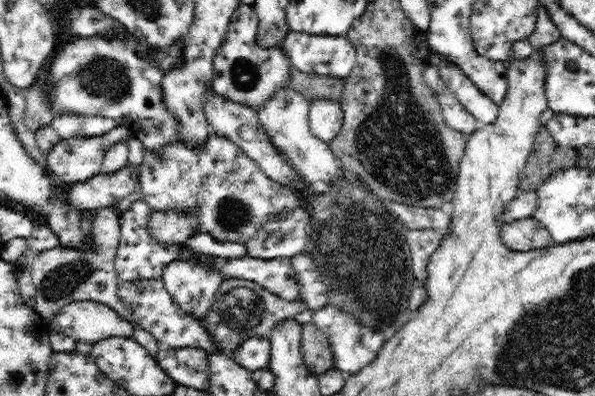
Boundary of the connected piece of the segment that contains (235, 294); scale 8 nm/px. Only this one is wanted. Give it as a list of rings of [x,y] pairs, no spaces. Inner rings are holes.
[[[240,278],[223,280],[216,299],[218,301],[212,305],[208,314],[199,320],[211,335],[211,339],[227,352],[236,350],[242,342],[253,336],[269,339],[271,331],[280,322],[296,318],[296,314],[307,309],[302,302],[279,299],[256,282]]]

